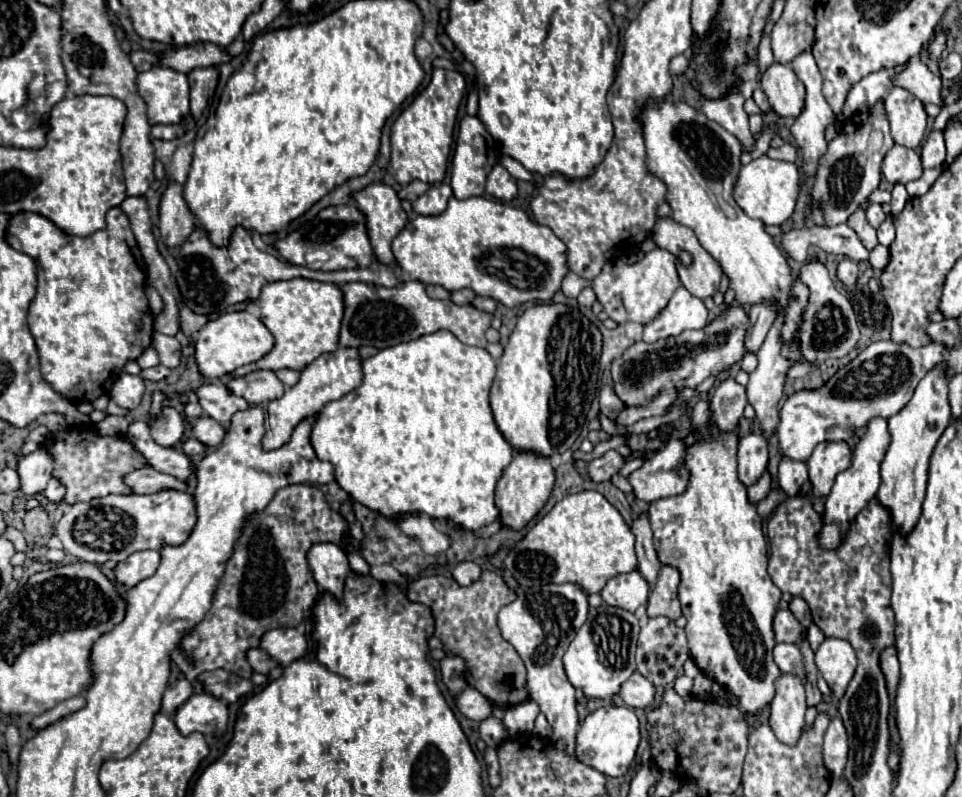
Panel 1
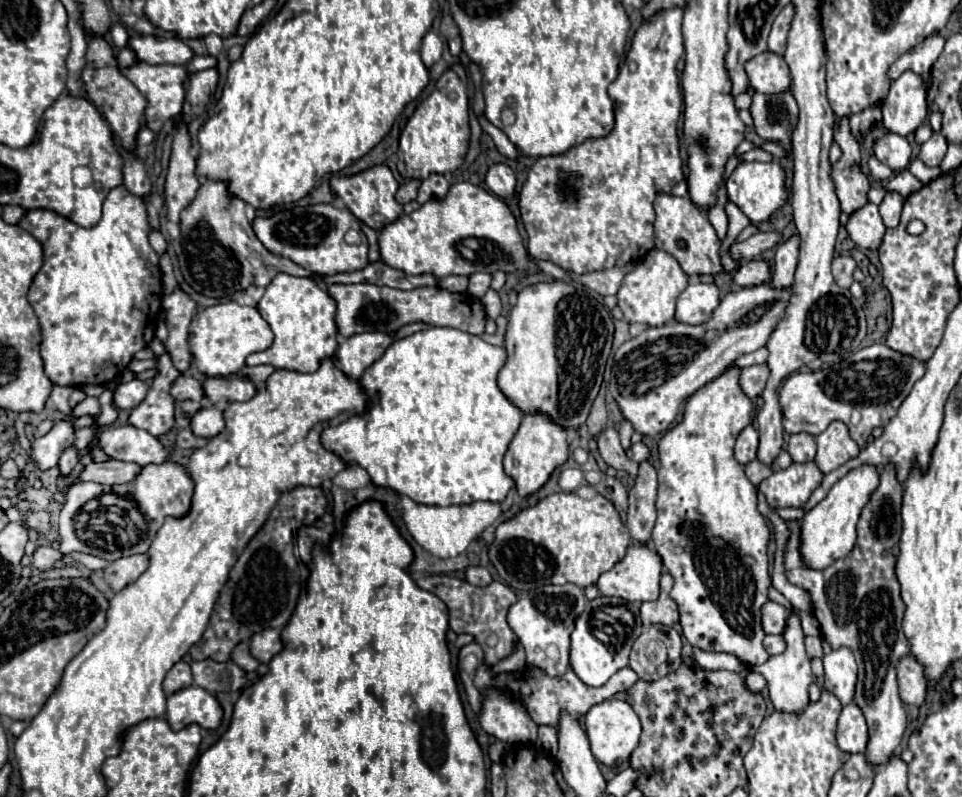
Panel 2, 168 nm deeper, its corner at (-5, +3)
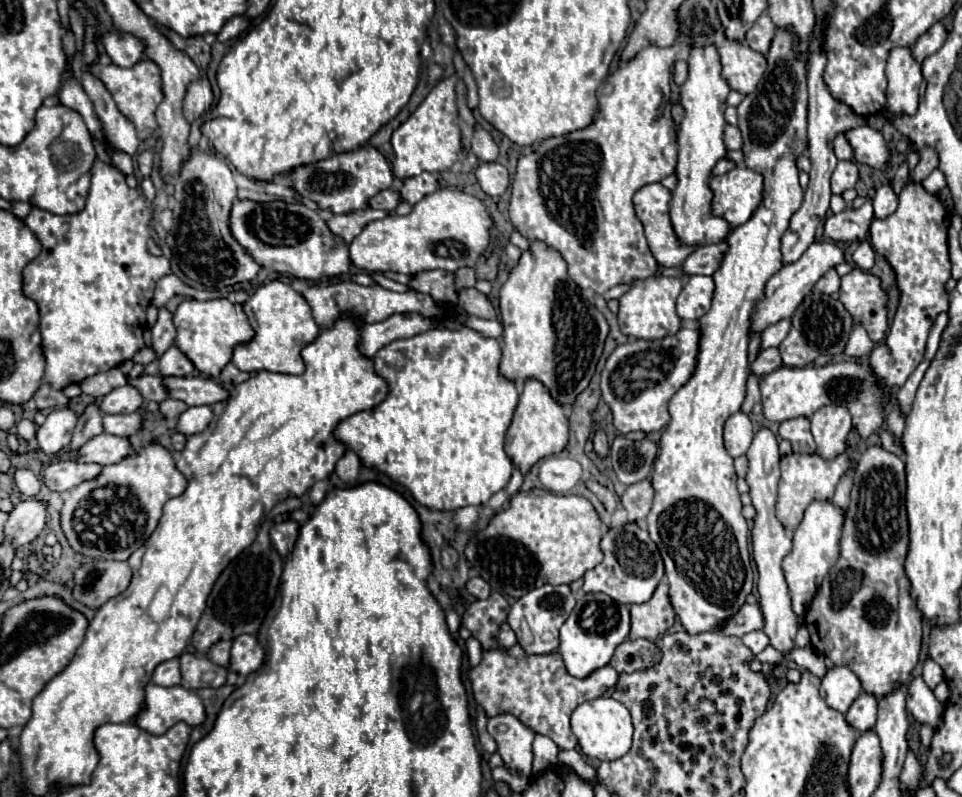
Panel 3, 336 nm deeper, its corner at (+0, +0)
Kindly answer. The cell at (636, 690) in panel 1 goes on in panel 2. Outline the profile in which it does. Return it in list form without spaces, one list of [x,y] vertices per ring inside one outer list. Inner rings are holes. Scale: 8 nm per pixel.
[[[481,665],[477,669],[477,675],[475,675],[475,687],[479,691],[483,691],[489,685],[497,685],[497,687],[501,687],[505,691],[511,691],[515,697],[519,697],[521,703],[525,703],[531,719],[537,725],[553,725],[553,727],[557,727],[557,719],[559,719],[559,711],[561,709],[567,709],[573,717],[579,717],[581,713],[587,713],[593,705],[601,703],[605,699],[611,699],[617,693],[629,691],[637,681],[639,681],[639,675],[631,667],[625,667],[625,669],[617,671],[617,675],[613,675],[613,679],[609,679],[609,683],[605,683],[605,687],[589,687],[589,685],[585,685],[571,669],[561,679],[549,679],[547,675],[541,675],[541,671],[531,669],[531,667],[525,667],[521,673],[509,673],[509,675],[493,677],[489,667]]]

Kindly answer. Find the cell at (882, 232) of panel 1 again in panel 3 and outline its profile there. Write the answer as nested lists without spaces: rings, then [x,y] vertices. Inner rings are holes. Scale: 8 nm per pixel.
[[[880,186],[874,196],[874,216],[886,218],[896,210],[896,206],[898,206],[898,196],[892,190],[892,186]]]

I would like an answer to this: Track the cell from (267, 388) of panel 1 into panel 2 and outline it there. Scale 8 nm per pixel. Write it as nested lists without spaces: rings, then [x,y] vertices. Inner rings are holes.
[[[243,375],[205,379],[205,403],[209,403],[209,405],[249,401],[255,393],[257,393],[255,383]]]

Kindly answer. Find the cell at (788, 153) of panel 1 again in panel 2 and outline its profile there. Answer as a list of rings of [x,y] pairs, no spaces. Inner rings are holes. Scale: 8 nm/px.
[[[751,149],[749,153],[743,153],[741,159],[743,161],[771,161],[773,155],[767,153],[767,151],[763,151],[763,149]]]

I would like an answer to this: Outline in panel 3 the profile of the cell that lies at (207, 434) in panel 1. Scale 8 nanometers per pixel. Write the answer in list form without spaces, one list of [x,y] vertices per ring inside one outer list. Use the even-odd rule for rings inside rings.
[[[192,406],[180,414],[178,432],[182,432],[184,436],[198,434],[200,430],[204,430],[204,426],[208,426],[210,420],[212,420],[210,406]]]

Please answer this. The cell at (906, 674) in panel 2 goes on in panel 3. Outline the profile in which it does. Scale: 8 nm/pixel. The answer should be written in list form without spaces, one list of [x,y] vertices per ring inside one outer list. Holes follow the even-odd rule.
[[[918,676],[908,684],[908,712],[920,722],[928,724],[932,732],[936,732],[942,724],[942,714],[944,714],[944,704],[936,700],[932,690],[926,686],[926,682]]]

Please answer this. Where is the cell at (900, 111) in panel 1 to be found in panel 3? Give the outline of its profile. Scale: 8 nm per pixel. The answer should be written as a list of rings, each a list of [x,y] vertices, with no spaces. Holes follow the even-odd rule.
[[[910,46],[892,48],[886,64],[888,90],[884,116],[892,114],[914,114],[918,106],[918,90],[922,84],[922,64],[912,56]]]

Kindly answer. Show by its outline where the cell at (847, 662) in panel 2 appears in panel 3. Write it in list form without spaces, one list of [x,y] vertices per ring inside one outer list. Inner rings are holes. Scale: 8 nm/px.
[[[834,666],[822,678],[820,696],[824,698],[824,702],[830,708],[834,708],[834,710],[838,710],[842,714],[848,712],[850,704],[858,698],[860,692],[862,692],[860,680],[846,666]]]

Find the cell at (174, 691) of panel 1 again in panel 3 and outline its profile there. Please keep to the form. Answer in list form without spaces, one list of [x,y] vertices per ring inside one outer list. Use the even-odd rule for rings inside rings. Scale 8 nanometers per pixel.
[[[172,658],[172,660],[166,660],[162,664],[156,666],[154,674],[152,674],[152,682],[158,684],[158,686],[176,686],[180,684],[180,662],[178,658]]]

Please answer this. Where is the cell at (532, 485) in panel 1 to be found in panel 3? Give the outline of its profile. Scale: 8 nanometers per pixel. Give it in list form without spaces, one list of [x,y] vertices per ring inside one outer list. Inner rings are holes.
[[[526,380],[524,390],[520,394],[520,402],[516,406],[512,424],[506,432],[506,452],[512,458],[512,462],[526,474],[538,460],[544,456],[552,456],[556,452],[562,452],[568,444],[568,418],[564,412],[564,406],[556,402],[546,386],[540,380]]]

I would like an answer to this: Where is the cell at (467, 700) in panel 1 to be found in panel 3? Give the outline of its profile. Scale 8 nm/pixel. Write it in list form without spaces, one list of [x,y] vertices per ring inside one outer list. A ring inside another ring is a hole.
[[[500,714],[496,718],[488,718],[488,732],[498,744],[498,752],[504,760],[506,770],[514,776],[530,778],[534,732],[512,714]],[[500,724],[506,726],[506,732],[498,732]]]

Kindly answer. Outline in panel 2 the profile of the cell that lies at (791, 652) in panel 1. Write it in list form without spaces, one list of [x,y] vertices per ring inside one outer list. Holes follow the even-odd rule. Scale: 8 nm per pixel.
[[[767,635],[765,649],[769,651],[769,655],[779,655],[785,651],[785,639],[781,635]]]

